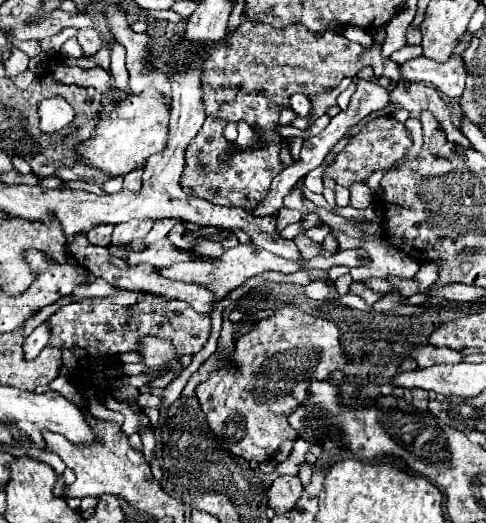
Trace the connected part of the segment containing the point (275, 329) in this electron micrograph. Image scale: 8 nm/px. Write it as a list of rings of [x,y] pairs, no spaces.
[[[290,303],[276,307],[270,317],[256,323],[254,331],[240,337],[236,341],[232,357],[236,357],[236,369],[214,371],[204,383],[200,383],[196,387],[196,397],[202,405],[202,411],[208,417],[210,429],[226,445],[226,449],[238,457],[244,457],[246,461],[256,459],[258,463],[270,461],[284,441],[298,439],[298,431],[294,431],[288,425],[286,417],[308,395],[306,393],[308,381],[312,377],[314,379],[328,379],[334,369],[340,369],[350,363],[340,347],[338,325],[332,321],[326,321],[322,317],[308,315],[304,311],[294,311]]]

